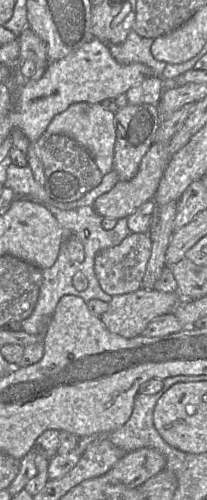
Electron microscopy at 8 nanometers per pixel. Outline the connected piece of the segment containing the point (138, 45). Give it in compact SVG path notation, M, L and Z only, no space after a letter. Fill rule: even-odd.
M130 31L123 43L107 45L112 56L119 63L143 63L153 70L155 76L160 77L167 64L153 58L151 53L152 43L152 39L141 37L134 31Z

